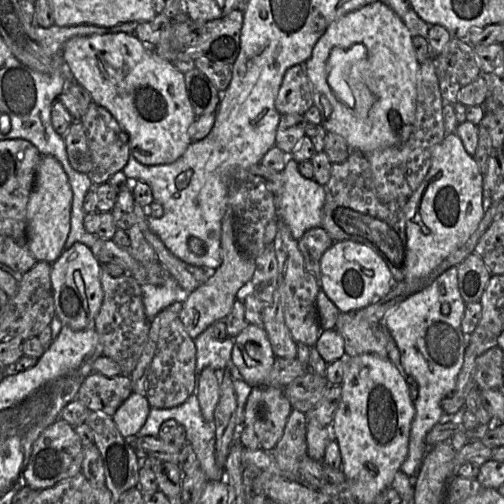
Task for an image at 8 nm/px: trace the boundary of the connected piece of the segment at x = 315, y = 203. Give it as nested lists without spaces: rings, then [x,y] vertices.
[[[289,159],[282,175],[284,186],[277,197],[277,216],[289,227],[297,241],[314,227],[322,226],[325,187],[301,175],[299,163]]]

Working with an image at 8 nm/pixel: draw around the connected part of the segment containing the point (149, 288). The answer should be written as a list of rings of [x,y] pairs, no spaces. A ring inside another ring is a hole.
[[[169,281],[164,286],[141,285],[144,310],[148,320],[175,302],[184,303],[190,293],[183,290],[175,281]]]

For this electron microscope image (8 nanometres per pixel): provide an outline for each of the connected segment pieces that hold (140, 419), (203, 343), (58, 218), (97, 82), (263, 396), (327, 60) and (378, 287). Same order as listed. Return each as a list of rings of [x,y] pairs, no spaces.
[[[133,392],[112,416],[120,433],[127,439],[134,438],[145,424],[150,405],[145,396]]]
[[[208,327],[195,339],[196,346],[196,376],[206,367],[215,371],[231,367],[231,355],[234,346],[233,338],[217,340],[212,335],[212,328]]]
[[[51,155],[41,156],[26,208],[27,245],[37,261],[52,264],[63,253],[70,232],[72,199],[72,189],[61,163]]]
[[[133,33],[75,36],[63,46],[62,56],[74,82],[85,88],[92,102],[107,109],[128,136],[130,157],[143,165],[171,164],[192,144],[191,127],[196,115],[185,85],[185,76],[169,60],[160,58]]]
[[[258,386],[248,396],[243,426],[254,429],[260,447],[271,452],[283,435],[293,409],[284,387]]]
[[[375,1],[349,12],[331,23],[315,44],[311,57],[304,63],[312,85],[314,106],[318,108],[322,117],[321,125],[328,132],[342,136],[353,151],[366,153],[381,148],[400,146],[407,142],[411,136],[416,111],[417,74],[420,67],[420,62],[412,44],[412,38],[413,36],[409,29],[397,14],[386,4]]]
[[[351,240],[335,241],[320,261],[321,290],[342,313],[355,312],[384,297],[397,283],[385,261],[370,247]]]

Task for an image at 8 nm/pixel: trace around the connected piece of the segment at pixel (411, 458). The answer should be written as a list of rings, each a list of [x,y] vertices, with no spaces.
[[[457,266],[440,274],[430,285],[390,309],[382,318],[400,352],[400,362],[405,372],[418,383],[418,396],[413,401],[415,414],[412,420],[406,459],[400,467],[411,478],[416,478],[426,454],[426,435],[445,415],[440,401],[454,391],[462,368],[469,336],[463,334],[461,321],[466,302],[458,288]]]

